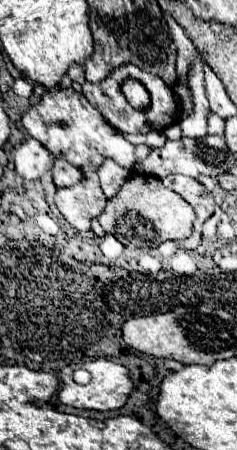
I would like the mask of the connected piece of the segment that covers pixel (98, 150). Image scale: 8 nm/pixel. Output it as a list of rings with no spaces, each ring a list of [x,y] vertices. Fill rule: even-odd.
[[[53,88],[49,92],[43,94],[41,102],[31,106],[29,110],[23,112],[21,116],[21,124],[25,128],[25,132],[39,140],[55,158],[67,160],[69,164],[77,166],[79,170],[83,170],[83,174],[93,174],[99,170],[99,166],[103,164],[103,160],[111,158],[117,164],[131,168],[135,162],[135,146],[131,142],[127,142],[121,134],[117,134],[101,116],[101,112],[97,108],[93,108],[87,98],[73,90],[73,88]]]

